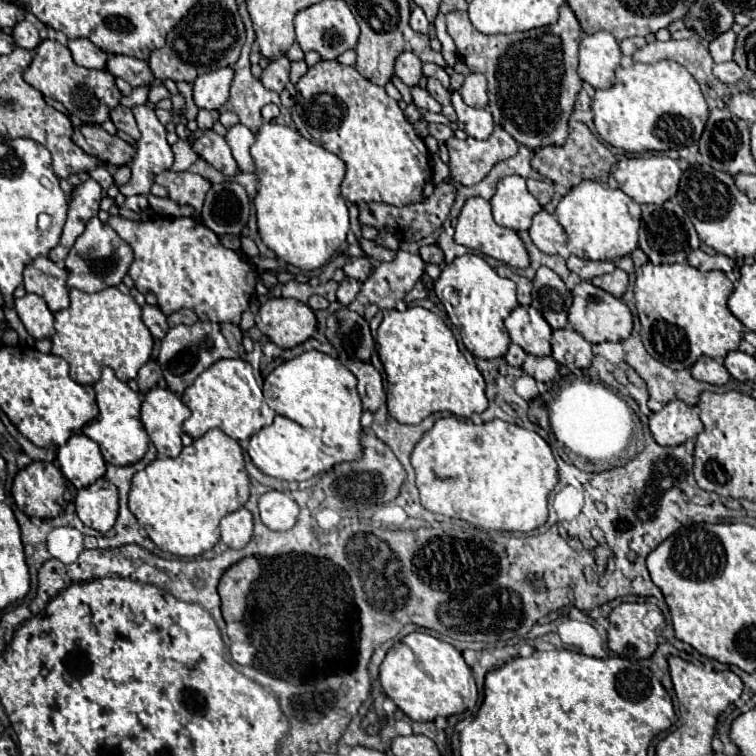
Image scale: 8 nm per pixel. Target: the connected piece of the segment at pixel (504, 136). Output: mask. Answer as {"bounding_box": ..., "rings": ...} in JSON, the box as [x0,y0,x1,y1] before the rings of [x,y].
{"bounding_box":[446,125,518,187],"rings":[[[496,125],[492,135],[484,141],[476,141],[474,137],[460,141],[452,137],[446,141],[446,147],[450,153],[448,167],[452,177],[468,187],[480,183],[498,161],[504,161],[518,151],[518,143],[512,141],[512,135],[502,125]]]}

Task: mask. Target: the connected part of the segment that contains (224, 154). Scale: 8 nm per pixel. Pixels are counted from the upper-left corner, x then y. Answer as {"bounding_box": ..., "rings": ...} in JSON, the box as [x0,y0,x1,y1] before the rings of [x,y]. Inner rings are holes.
{"bounding_box":[194,129,238,175],"rings":[[[212,129],[204,131],[204,135],[194,141],[194,151],[204,161],[208,161],[212,167],[222,171],[224,175],[234,175],[238,171],[236,161],[234,161],[232,153],[230,153],[230,147],[228,147],[226,139],[222,135],[214,133]]]}

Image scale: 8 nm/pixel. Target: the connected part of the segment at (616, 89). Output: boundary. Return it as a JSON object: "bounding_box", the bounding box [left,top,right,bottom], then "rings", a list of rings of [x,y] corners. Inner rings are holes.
{"bounding_box":[592,61,708,153],"rings":[[[658,61],[652,65],[632,63],[626,69],[618,67],[616,83],[608,89],[596,89],[592,113],[598,135],[608,145],[628,153],[688,147],[700,139],[708,121],[708,105],[700,85],[676,61]]]}

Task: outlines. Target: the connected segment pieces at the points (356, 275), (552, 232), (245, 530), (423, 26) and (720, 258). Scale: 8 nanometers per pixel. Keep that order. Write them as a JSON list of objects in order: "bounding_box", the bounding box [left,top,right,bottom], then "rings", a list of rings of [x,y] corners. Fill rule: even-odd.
[{"bounding_box":[344,257,374,283],"rings":[[[350,257],[346,261],[346,265],[344,265],[344,273],[348,277],[360,281],[360,283],[364,283],[368,279],[372,269],[374,269],[374,265],[372,265],[372,261],[368,257]]]},{"bounding_box":[530,211,568,253],"rings":[[[540,211],[534,217],[530,227],[530,237],[536,243],[536,247],[542,249],[544,253],[556,253],[558,245],[564,245],[568,239],[562,225],[548,211]]]},{"bounding_box":[220,507,252,549],"rings":[[[240,507],[234,513],[228,513],[220,521],[222,543],[232,549],[242,549],[252,537],[252,513],[246,507]]]},{"bounding_box":[410,7,428,33],"rings":[[[414,7],[412,15],[410,15],[410,27],[418,33],[426,33],[428,31],[428,19],[424,15],[424,11],[420,7]]]},{"bounding_box":[688,251,734,273],"rings":[[[692,251],[688,255],[688,263],[700,271],[714,271],[714,269],[720,269],[724,273],[732,271],[734,269],[734,259],[726,257],[726,255],[720,255],[720,253],[714,253],[714,255],[708,255],[704,251]]]}]

